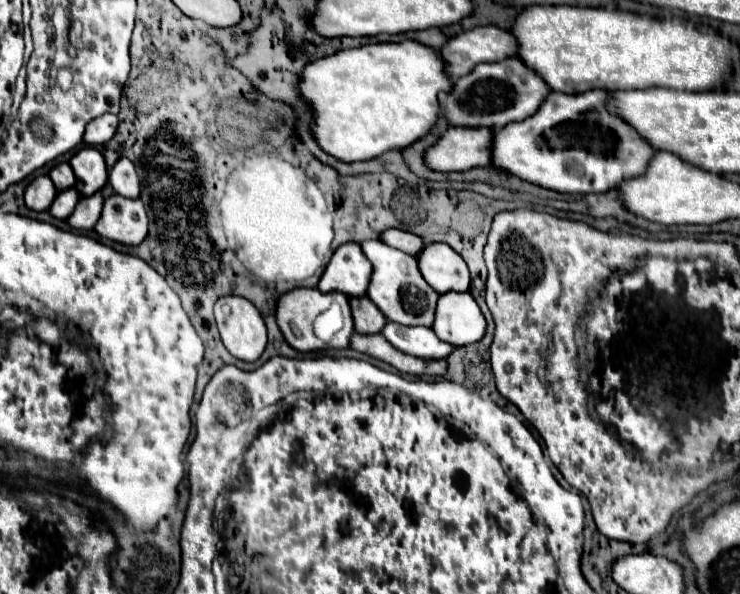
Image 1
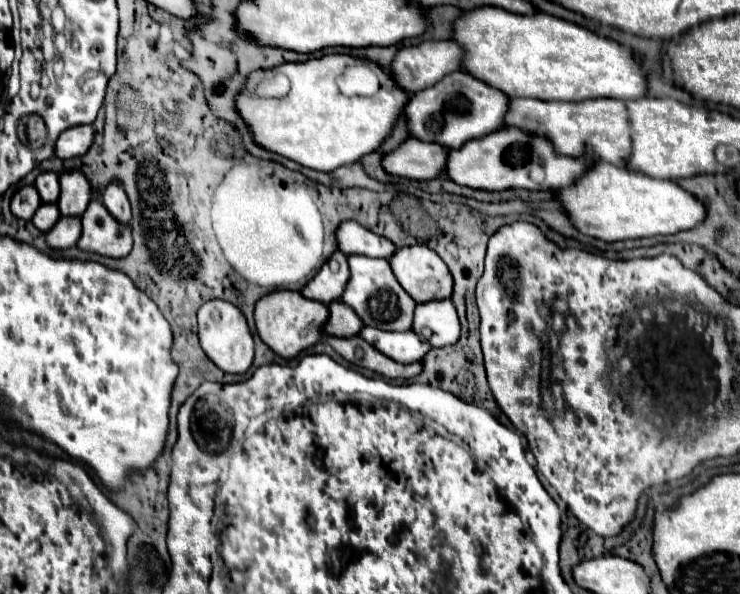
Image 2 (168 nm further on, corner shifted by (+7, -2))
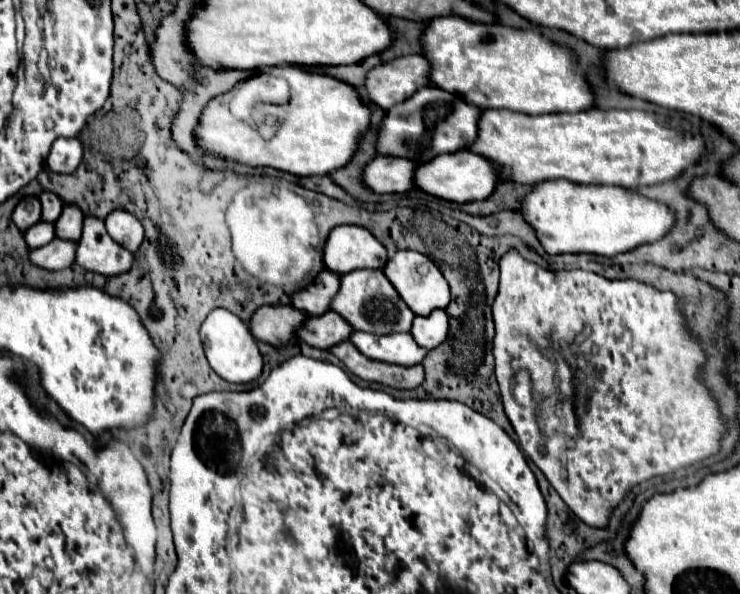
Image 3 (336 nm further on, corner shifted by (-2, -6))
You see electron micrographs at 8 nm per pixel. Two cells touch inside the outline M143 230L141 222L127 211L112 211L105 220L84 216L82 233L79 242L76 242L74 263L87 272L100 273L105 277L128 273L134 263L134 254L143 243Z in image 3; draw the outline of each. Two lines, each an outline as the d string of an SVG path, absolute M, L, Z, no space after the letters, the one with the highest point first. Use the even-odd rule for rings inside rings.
M115 210L104 220L108 236L124 250L135 254L144 240L141 222L127 211Z
M84 216L82 233L79 242L76 242L74 263L87 272L111 277L128 273L133 261L134 254L108 236L104 220Z

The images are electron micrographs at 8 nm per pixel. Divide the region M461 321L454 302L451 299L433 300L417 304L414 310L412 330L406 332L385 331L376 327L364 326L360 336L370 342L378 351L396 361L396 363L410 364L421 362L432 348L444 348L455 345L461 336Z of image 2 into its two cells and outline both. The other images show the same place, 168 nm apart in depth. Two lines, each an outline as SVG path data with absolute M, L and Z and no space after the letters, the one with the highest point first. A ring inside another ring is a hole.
M451 299L433 300L417 304L412 330L421 341L433 348L455 345L461 336L461 321Z
M364 326L359 334L362 339L373 344L378 351L389 356L396 363L421 362L433 348L430 343L421 341L414 330L396 332Z

